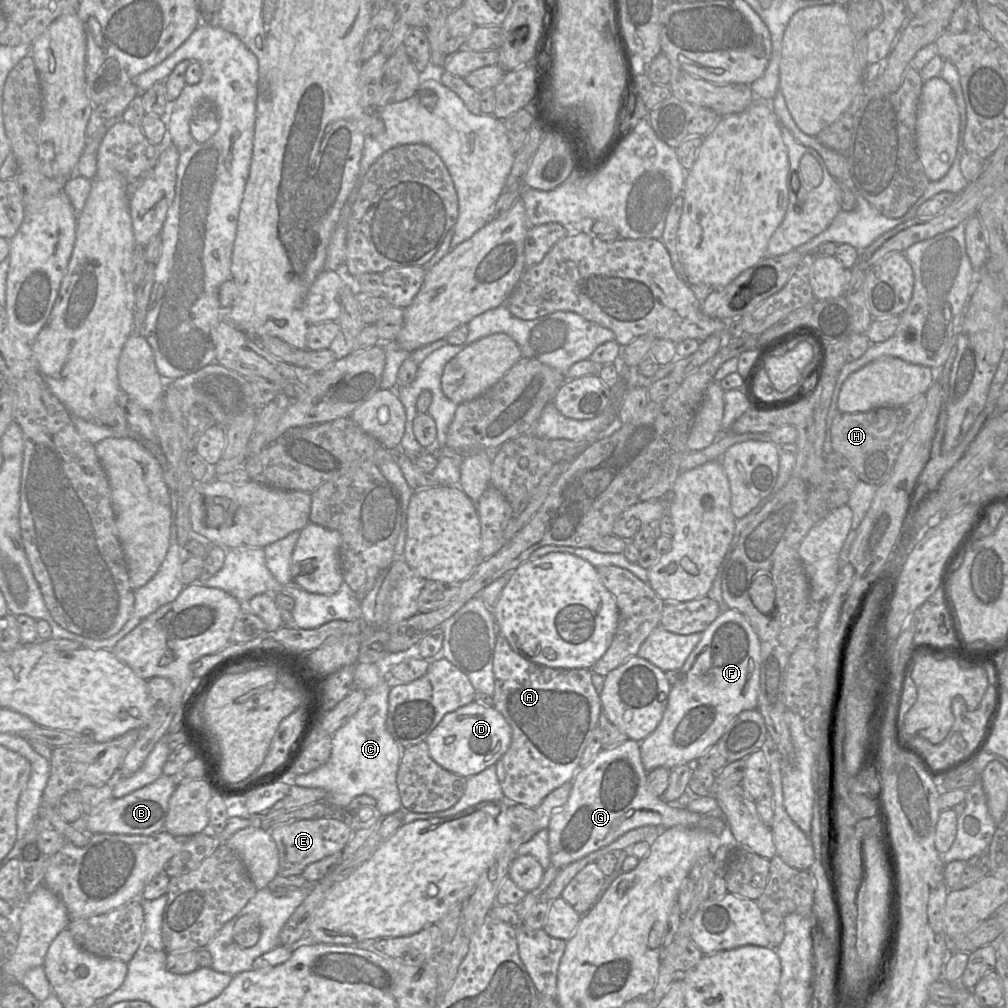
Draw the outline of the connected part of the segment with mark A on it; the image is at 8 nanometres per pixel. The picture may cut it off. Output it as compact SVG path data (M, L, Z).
M498 630L493 655L493 708L511 728L511 743L495 764L503 794L535 809L544 798L572 781L580 760L599 724L600 695L592 684L591 669L555 669L532 663L512 650Z

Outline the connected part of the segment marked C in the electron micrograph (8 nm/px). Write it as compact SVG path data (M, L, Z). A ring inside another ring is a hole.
M357 662L355 664L355 669L354 669L354 682L356 685L356 689L359 689L364 692L365 694L365 699L360 705L358 711L338 730L336 731L333 736L332 736L332 752L330 755L329 760L319 767L318 769L307 773L307 774L301 774L296 777L290 778L293 779L293 783L297 786L300 787L308 787L308 788L320 788L323 789L327 792L327 798L325 801L320 801L320 802L327 802L331 806L337 808L337 809L345 809L350 802L357 796L360 795L368 795L376 801L376 811L378 814L382 817L388 816L390 814L394 814L395 812L399 811L401 809L401 799L399 795L399 790L397 787L397 772L398 772L398 767L403 755L403 752L406 748L402 747L400 744L398 744L389 734L386 728L386 719L387 719L387 714L388 714L388 697L389 697L389 691L391 686L393 685L393 682L390 680L390 676L384 675L383 673L380 672L380 670L376 667L375 664L372 663L359 663Z

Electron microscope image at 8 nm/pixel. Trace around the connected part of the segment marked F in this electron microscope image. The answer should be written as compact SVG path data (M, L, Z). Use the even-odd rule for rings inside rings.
M733 609L722 610L719 616L701 633L702 637L693 651L686 659L684 665L680 669L680 680L671 687L665 712L662 720L655 731L647 738L640 742L641 760L645 770L649 773L658 767L673 769L674 767L696 763L697 760L714 744L716 744L729 723L743 710L756 709L758 692L759 692L759 676L760 676L760 641L748 620L738 611Z

